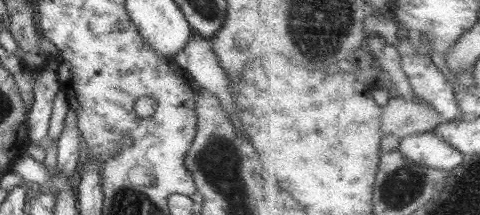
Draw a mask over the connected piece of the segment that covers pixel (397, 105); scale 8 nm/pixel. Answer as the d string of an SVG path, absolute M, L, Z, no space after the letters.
M395 97L384 109L385 134L395 134L401 139L435 132L445 123L443 114L426 102L409 102L403 97Z

